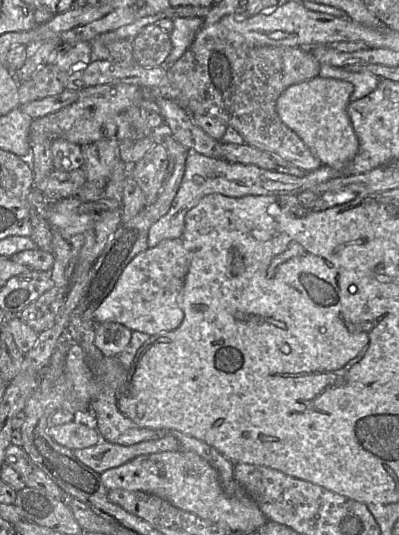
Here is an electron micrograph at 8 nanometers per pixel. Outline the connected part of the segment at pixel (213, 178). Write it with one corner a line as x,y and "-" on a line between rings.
188,150
185,172
177,194
169,211
150,227
148,247
154,248
166,239
181,239
186,214
206,195
218,193
234,198
247,195
284,196
297,195
311,188
313,187
310,187
310,181
307,181
306,175
304,177
296,177
286,173
262,169
255,165
210,158
194,150

